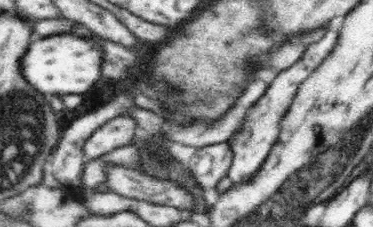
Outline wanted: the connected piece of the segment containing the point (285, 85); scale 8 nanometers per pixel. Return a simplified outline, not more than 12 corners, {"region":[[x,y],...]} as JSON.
{"region":[[324,33],[278,72],[227,141],[227,176],[244,184],[276,144],[300,84],[331,54]]}

